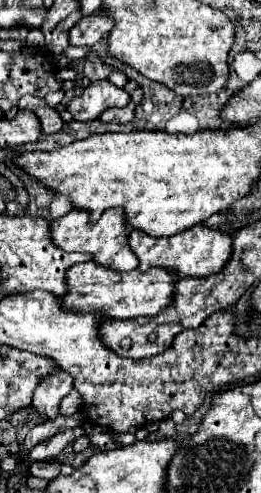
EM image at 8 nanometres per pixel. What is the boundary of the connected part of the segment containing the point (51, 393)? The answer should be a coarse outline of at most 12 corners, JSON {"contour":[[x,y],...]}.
{"contour":[[59,367],[35,387],[31,409],[45,419],[59,415],[61,399],[73,389]]}

